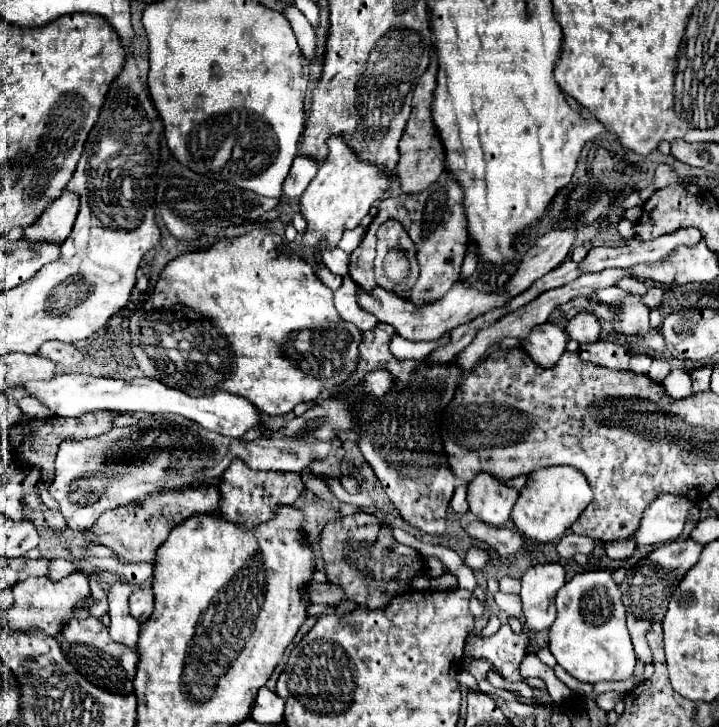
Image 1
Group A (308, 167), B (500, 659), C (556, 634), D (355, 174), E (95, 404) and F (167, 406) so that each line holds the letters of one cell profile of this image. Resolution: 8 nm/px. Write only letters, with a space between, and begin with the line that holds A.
A
B
C
D
E F

